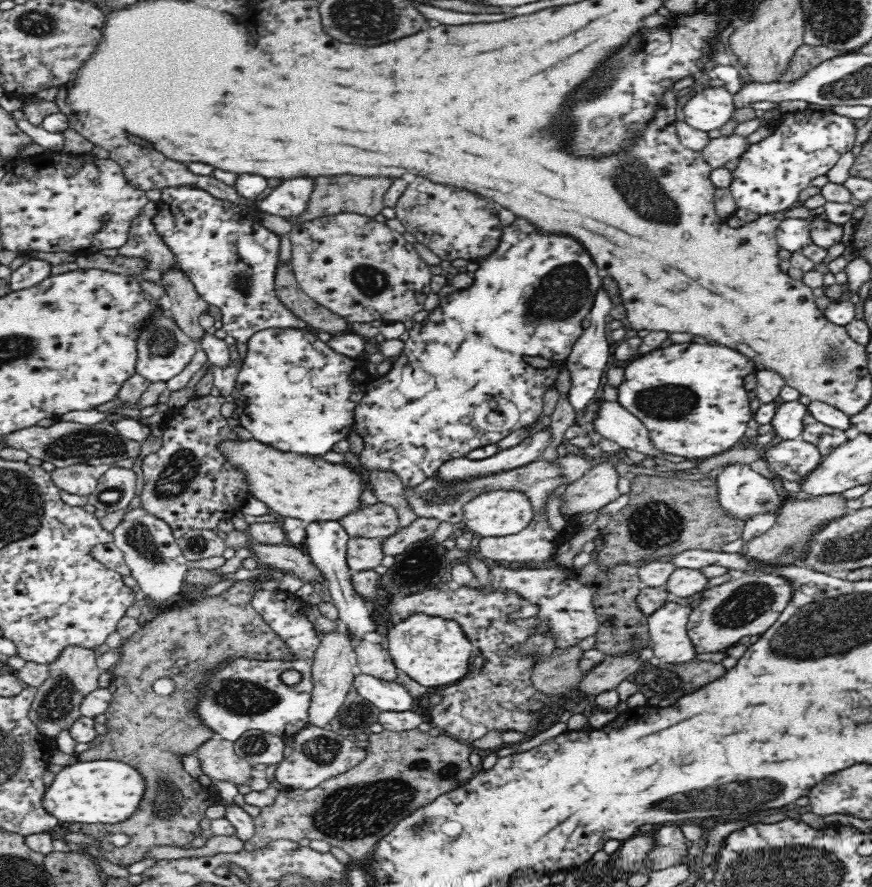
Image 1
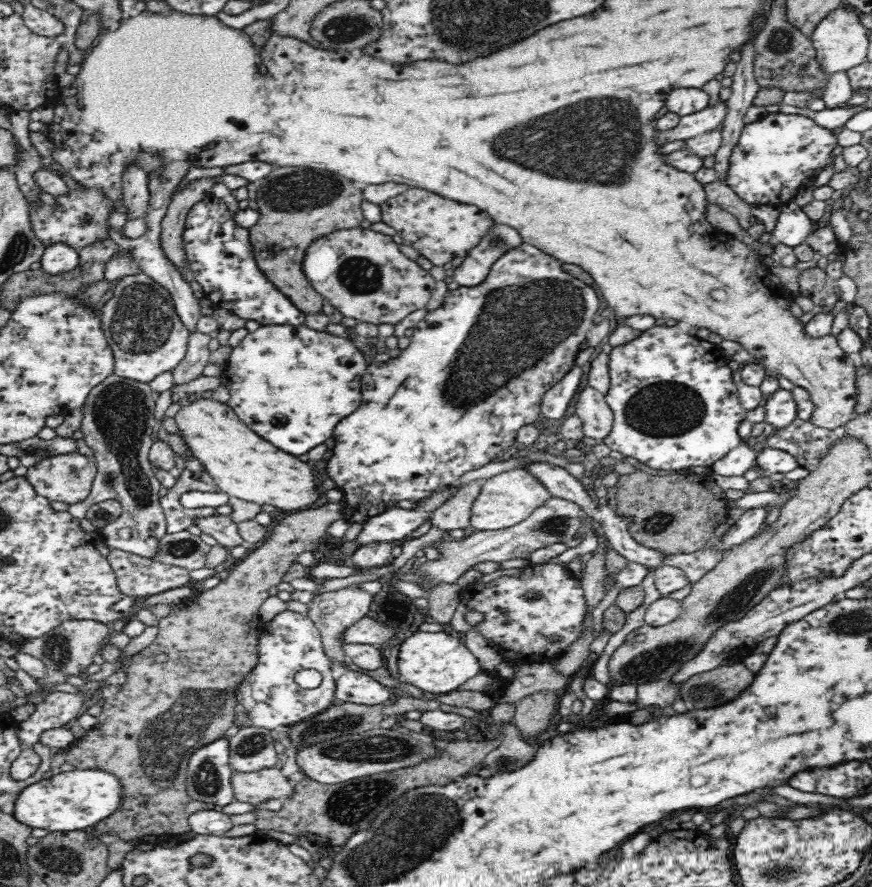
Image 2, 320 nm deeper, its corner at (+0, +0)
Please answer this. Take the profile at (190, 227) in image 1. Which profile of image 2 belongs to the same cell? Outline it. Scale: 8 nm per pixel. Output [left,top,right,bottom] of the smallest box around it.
[182,192,305,326]

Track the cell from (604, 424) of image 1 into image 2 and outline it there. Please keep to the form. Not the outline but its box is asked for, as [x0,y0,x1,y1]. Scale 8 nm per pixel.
[576,386,614,438]

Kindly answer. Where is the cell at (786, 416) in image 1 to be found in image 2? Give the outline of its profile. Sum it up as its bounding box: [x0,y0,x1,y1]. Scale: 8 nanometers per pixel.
[763,390,798,431]

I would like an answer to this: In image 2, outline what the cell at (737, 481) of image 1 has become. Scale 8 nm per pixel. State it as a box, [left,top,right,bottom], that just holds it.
[712,440,758,476]

